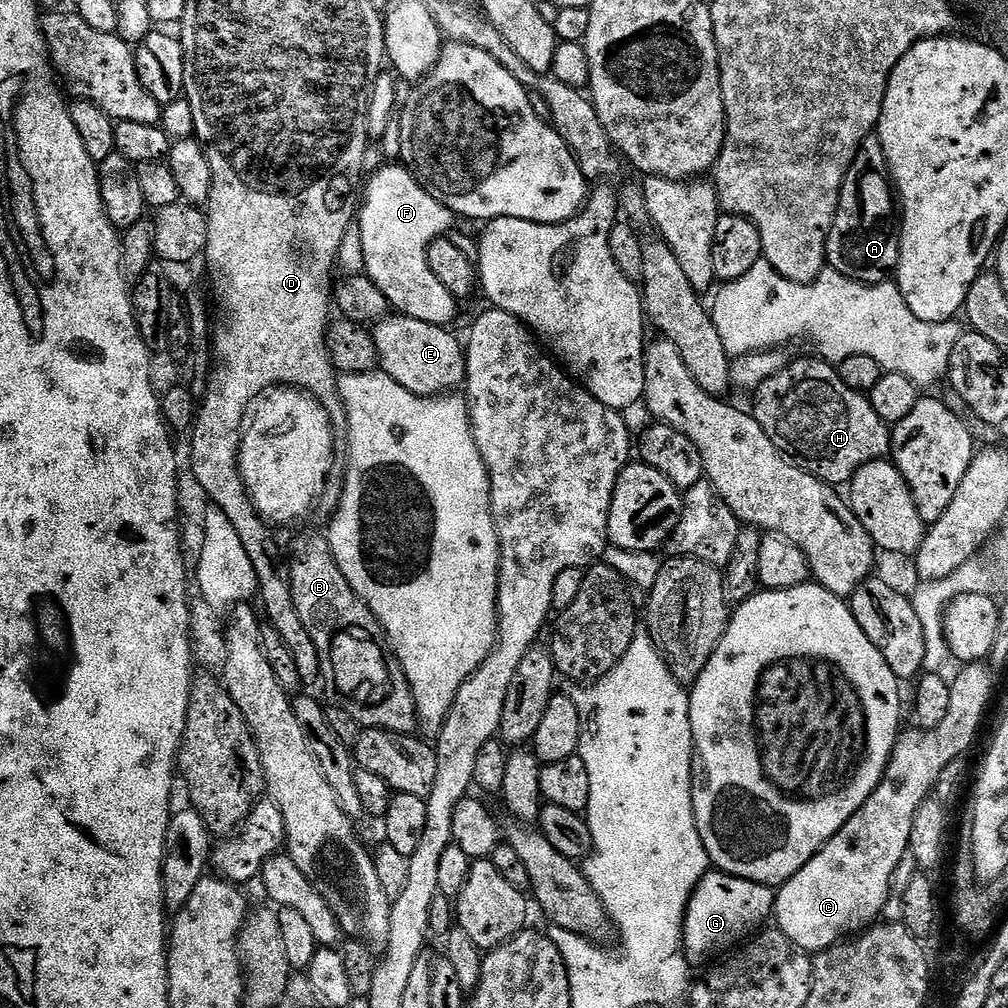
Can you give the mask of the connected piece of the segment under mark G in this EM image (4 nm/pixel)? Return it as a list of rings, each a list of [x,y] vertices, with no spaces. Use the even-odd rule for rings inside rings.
[[[719,870],[709,871],[693,892],[688,903],[688,913],[684,916],[684,950],[689,961],[708,960],[719,952],[727,953],[735,949],[741,942],[747,941],[753,934],[761,931],[767,925],[764,924],[767,920],[769,923],[773,919],[775,906],[776,892],[769,885],[750,882],[746,878],[730,876]]]

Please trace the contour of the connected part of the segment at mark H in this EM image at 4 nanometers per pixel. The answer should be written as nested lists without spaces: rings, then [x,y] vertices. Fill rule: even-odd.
[[[826,359],[796,360],[791,364],[792,361],[773,376],[767,376],[754,392],[756,420],[782,455],[804,472],[817,476],[823,484],[841,486],[851,482],[864,464],[885,459],[891,453],[892,434],[889,425],[876,413],[871,399],[865,393],[850,390],[850,386],[842,382],[839,371]]]

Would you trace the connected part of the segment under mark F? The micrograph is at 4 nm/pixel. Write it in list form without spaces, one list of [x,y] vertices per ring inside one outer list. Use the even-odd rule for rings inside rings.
[[[396,164],[378,169],[368,189],[366,184],[362,192],[364,205],[360,212],[358,208],[358,228],[360,224],[360,252],[368,271],[365,273],[397,313],[448,326],[456,316],[458,302],[434,278],[428,265],[428,247],[451,233],[448,231],[452,228],[454,213],[431,196],[407,168]]]

